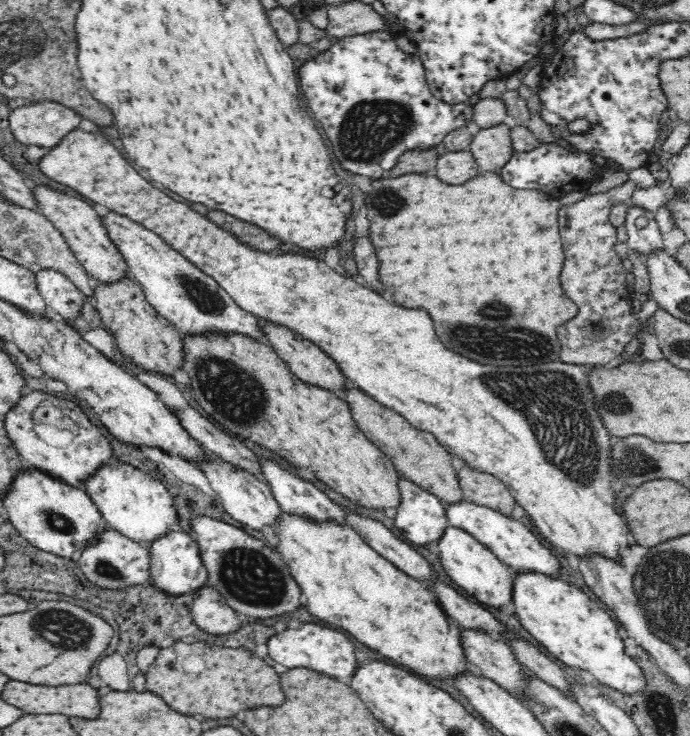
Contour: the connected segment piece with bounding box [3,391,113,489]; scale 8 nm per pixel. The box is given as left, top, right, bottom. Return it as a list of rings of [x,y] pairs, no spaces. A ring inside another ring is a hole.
[[[36,391],[30,392],[30,394],[22,395],[20,402],[13,409],[10,409],[6,413],[3,423],[10,437],[10,440],[15,444],[15,448],[19,452],[20,459],[26,466],[32,466],[33,468],[40,469],[52,477],[60,477],[66,483],[80,487],[98,470],[102,465],[105,465],[111,460],[112,448],[108,444],[108,440],[104,438],[104,435],[100,433],[100,430],[90,422],[87,418],[87,414],[82,412],[82,409],[78,407],[72,401],[63,400],[60,395],[55,394],[50,396],[50,393],[46,393],[44,398],[44,392]],[[44,400],[46,400],[46,406],[44,406]],[[40,410],[70,410],[68,412],[68,418],[72,422],[76,422],[78,430],[74,432],[72,440],[66,444],[66,446],[54,446],[54,444],[48,444],[46,442],[46,434],[36,434],[38,428],[42,430],[44,428],[44,418],[40,418]]]

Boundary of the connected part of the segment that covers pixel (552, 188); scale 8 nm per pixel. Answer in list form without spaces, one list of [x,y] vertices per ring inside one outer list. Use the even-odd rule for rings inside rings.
[[[563,142],[542,143],[531,151],[514,151],[500,168],[500,178],[514,189],[530,189],[560,198],[570,192],[588,190],[600,177],[600,161],[592,153],[574,150]]]

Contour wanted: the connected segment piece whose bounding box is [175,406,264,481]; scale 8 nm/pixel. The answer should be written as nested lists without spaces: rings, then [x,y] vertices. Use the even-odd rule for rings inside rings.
[[[191,406],[186,410],[178,410],[175,414],[184,430],[208,452],[220,456],[228,464],[242,468],[264,481],[260,458],[238,438],[216,428],[213,422],[209,422],[209,419]]]

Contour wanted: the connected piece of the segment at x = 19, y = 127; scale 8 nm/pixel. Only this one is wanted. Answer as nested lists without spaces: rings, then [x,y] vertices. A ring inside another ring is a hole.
[[[37,102],[14,108],[10,112],[10,130],[22,144],[52,149],[72,130],[78,128],[80,116],[68,112],[63,103]]]

